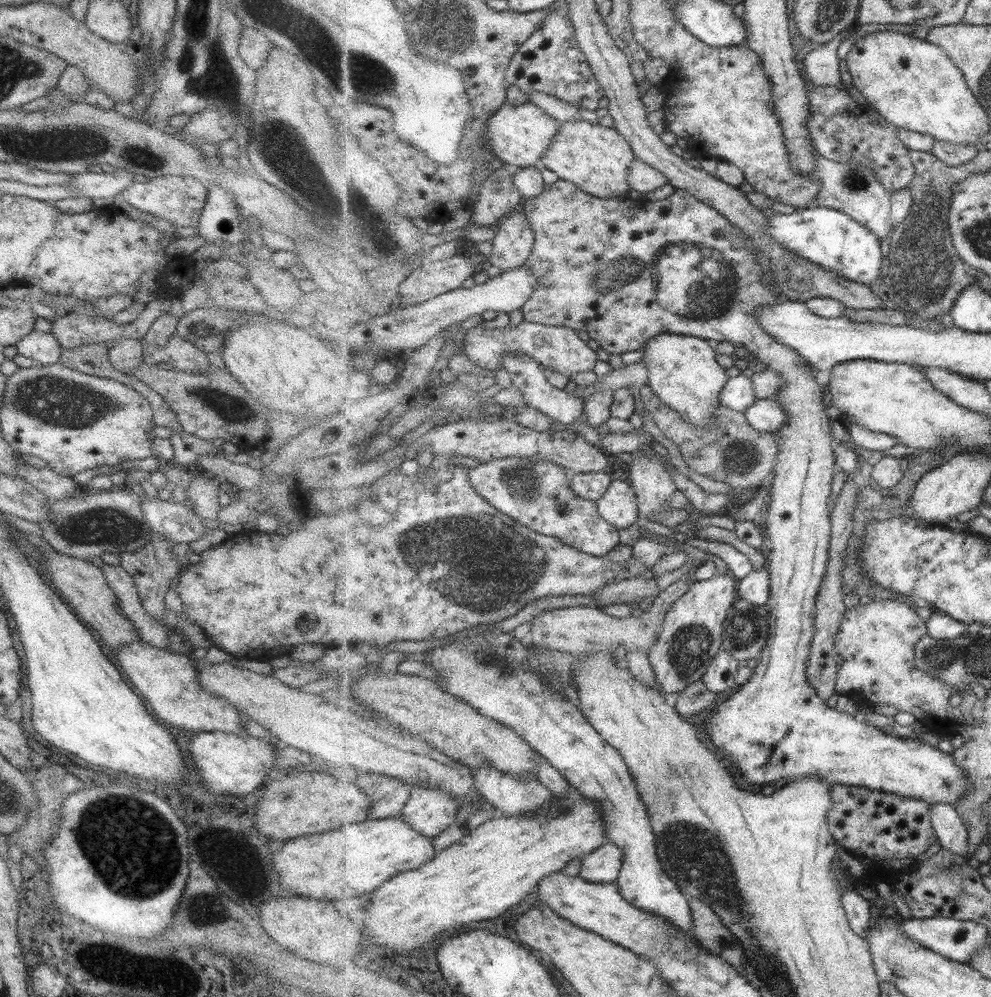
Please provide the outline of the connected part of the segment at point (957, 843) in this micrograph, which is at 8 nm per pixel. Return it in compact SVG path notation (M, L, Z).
M929 803L932 825L938 834L939 844L942 848L961 855L968 861L969 829L962 816L957 812L956 806L945 803Z

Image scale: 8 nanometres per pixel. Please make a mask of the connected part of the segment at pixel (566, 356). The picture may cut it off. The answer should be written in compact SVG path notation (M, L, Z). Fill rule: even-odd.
M521 321L514 328L489 329L478 325L471 328L465 335L465 355L471 367L485 373L497 370L504 353L507 351L519 351L529 356L534 356L541 365L564 374L571 380L571 376L582 372L593 371L597 363L597 352L587 345L587 342L577 336L578 331L573 328L561 326L549 326L546 324Z

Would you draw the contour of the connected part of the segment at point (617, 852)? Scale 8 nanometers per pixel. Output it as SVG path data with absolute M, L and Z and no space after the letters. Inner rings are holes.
M608 842L581 860L580 878L593 883L616 883L624 863L624 850Z

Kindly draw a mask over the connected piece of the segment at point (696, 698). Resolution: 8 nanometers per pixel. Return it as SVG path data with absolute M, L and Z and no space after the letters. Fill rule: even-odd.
M702 679L693 687L685 689L682 694L678 694L672 701L681 716L691 716L691 714L697 714L711 704L719 704L727 696L709 691Z

